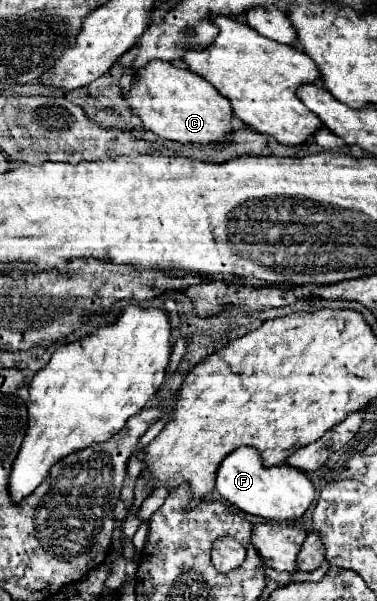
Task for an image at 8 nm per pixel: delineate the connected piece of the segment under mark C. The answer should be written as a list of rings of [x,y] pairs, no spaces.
[[[151,61],[139,73],[133,73],[129,105],[143,125],[167,141],[183,145],[221,145],[229,143],[233,127],[231,103],[197,73],[163,61]]]

